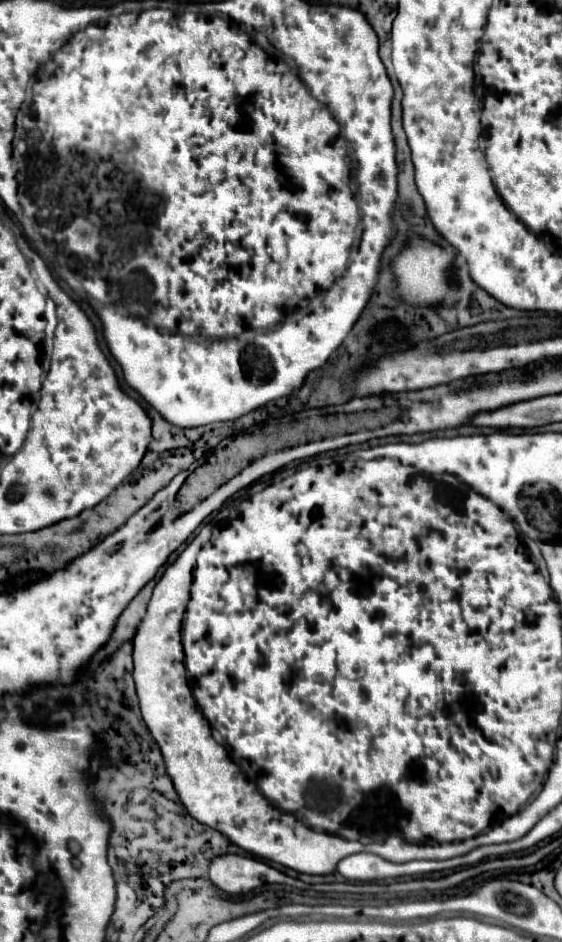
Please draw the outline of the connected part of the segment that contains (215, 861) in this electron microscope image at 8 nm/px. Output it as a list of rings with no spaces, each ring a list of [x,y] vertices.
[[[224,854],[212,858],[208,876],[218,888],[222,888],[228,894],[244,894],[248,890],[258,888],[260,882],[292,884],[292,878],[284,872],[256,858],[238,854]]]

